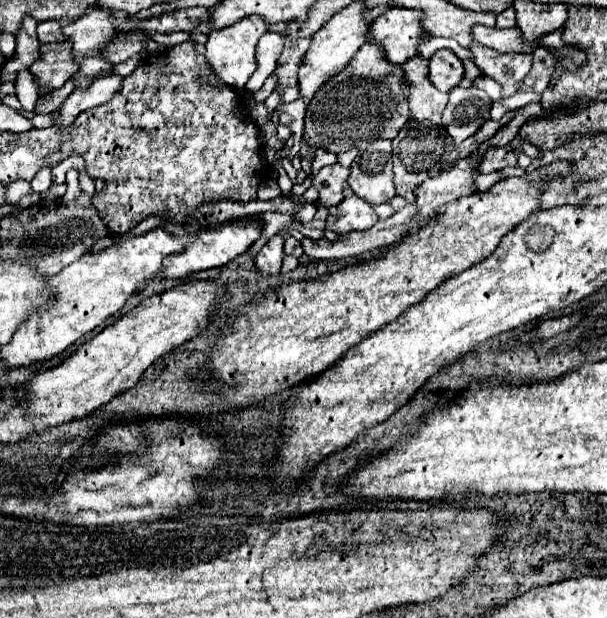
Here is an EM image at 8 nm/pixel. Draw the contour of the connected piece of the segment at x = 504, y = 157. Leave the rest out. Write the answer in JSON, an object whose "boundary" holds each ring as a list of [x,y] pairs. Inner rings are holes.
{"boundary":[[[510,145],[492,147],[480,165],[480,173],[492,173],[492,171],[500,171],[504,167],[514,167],[514,165],[518,165],[518,161],[516,161],[516,151]]]}

